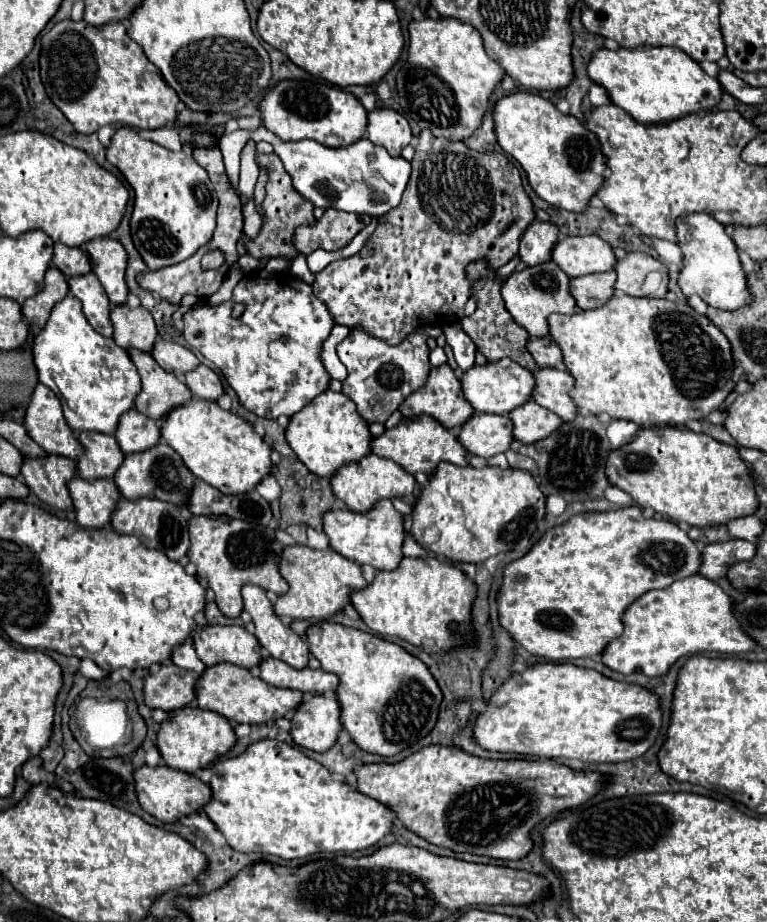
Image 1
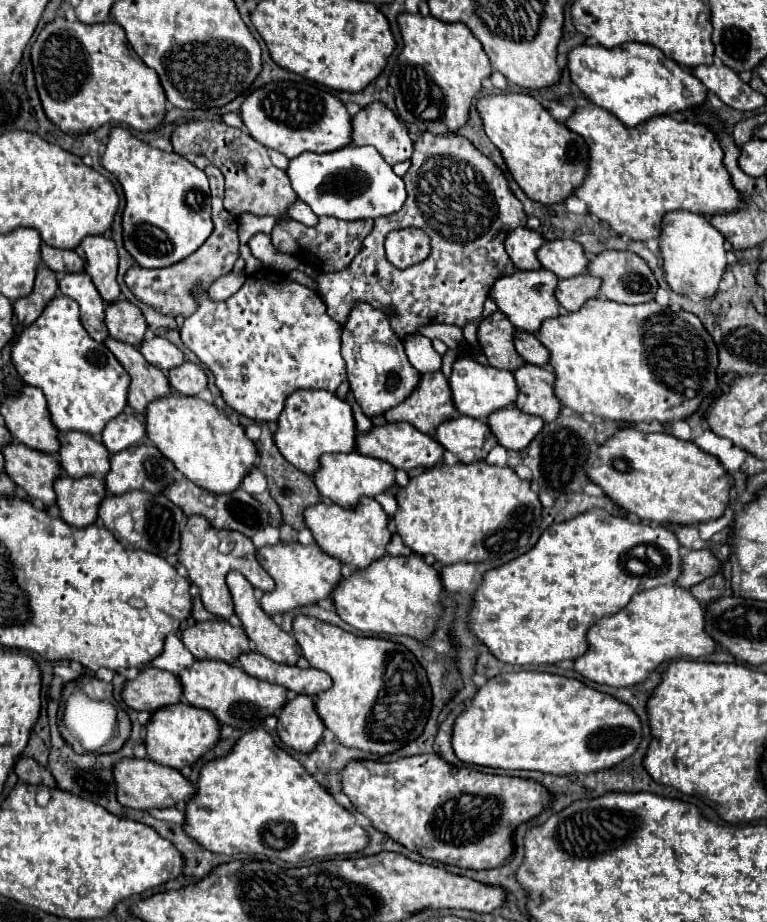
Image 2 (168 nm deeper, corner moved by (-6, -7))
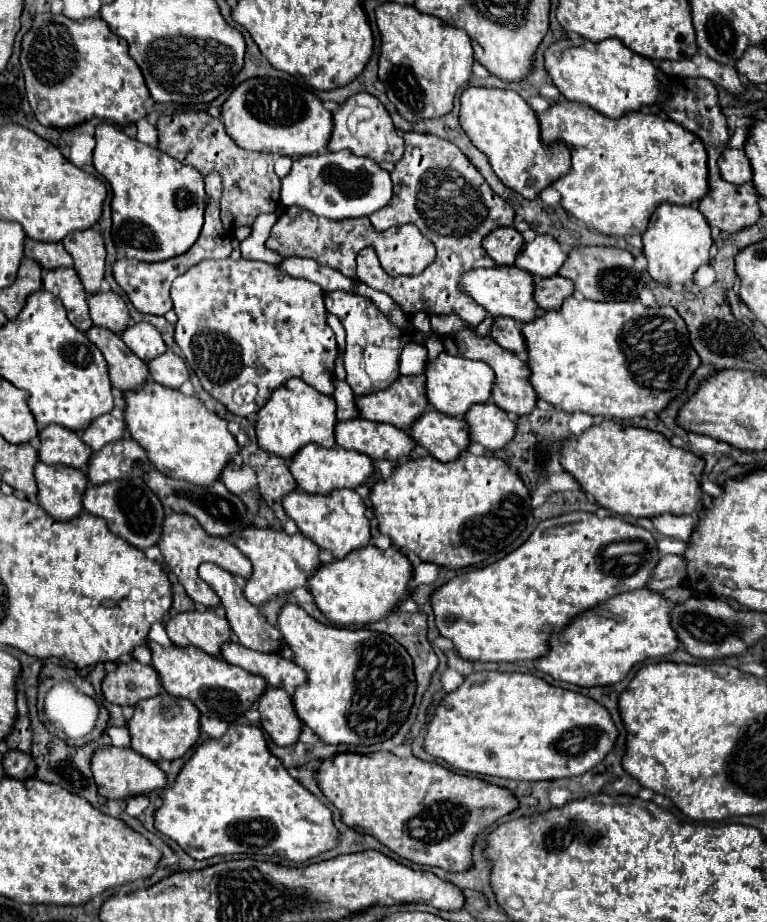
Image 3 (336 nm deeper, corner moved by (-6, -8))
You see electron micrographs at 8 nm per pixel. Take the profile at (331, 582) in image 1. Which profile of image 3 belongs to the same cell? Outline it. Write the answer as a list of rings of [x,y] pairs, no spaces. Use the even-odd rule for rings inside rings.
[[[250,527],[240,531],[236,539],[236,547],[252,561],[254,573],[244,587],[244,595],[252,605],[264,605],[278,595],[286,595],[298,587],[306,587],[310,575],[314,575],[322,561],[320,561],[320,547],[312,543],[302,533],[288,535],[282,529],[258,529]]]

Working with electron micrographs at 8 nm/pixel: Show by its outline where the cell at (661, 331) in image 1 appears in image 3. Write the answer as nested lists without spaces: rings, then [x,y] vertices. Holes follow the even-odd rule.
[[[568,297],[560,309],[554,311],[546,311],[540,319],[536,319],[534,323],[526,323],[522,329],[522,335],[526,339],[526,347],[528,347],[528,367],[532,367],[532,387],[536,389],[536,393],[552,403],[554,407],[568,411],[568,413],[576,413],[576,411],[584,411],[588,415],[602,415],[606,419],[624,419],[624,421],[636,421],[642,419],[646,413],[662,413],[668,403],[672,399],[676,399],[680,393],[686,391],[690,377],[694,375],[694,371],[702,365],[700,355],[696,355],[694,347],[688,341],[688,327],[684,323],[684,319],[680,319],[680,315],[676,313],[674,307],[646,307],[642,303],[632,303],[632,301],[620,301],[620,303],[600,303],[600,301],[588,301],[588,299],[576,299],[576,297]]]

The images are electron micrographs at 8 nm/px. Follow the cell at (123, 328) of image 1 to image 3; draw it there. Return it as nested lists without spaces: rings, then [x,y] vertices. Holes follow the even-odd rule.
[[[112,291],[94,293],[88,297],[90,317],[96,327],[108,327],[114,333],[122,333],[130,325],[130,311],[124,299]]]

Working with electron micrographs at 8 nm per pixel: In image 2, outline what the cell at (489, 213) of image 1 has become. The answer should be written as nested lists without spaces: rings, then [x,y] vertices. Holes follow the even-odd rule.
[[[428,132],[420,134],[418,140],[414,142],[414,154],[410,162],[412,164],[404,174],[406,192],[408,192],[404,206],[396,214],[374,220],[372,232],[364,238],[360,252],[356,254],[356,258],[346,270],[318,274],[320,294],[328,308],[328,314],[340,324],[346,322],[352,304],[362,300],[380,310],[392,306],[396,310],[396,318],[390,318],[390,324],[400,338],[416,332],[418,326],[426,326],[426,324],[464,326],[466,322],[472,322],[482,316],[484,302],[488,298],[488,290],[492,288],[492,282],[496,282],[500,274],[510,274],[514,270],[504,250],[504,238],[510,230],[518,226],[526,226],[526,214],[522,210],[520,200],[510,192],[504,172],[498,166],[492,166],[492,162],[484,158],[484,154],[480,154],[472,146],[472,142],[468,142],[458,134],[444,134],[444,136],[436,136]],[[408,226],[420,228],[430,236],[432,252],[424,262],[406,270],[398,270],[386,260],[384,238],[390,230],[402,230]]]

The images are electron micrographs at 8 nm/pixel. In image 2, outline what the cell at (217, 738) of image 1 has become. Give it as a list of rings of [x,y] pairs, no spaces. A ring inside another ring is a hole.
[[[180,700],[176,704],[170,704],[152,712],[152,718],[146,724],[144,746],[152,762],[180,770],[184,766],[194,764],[218,740],[220,740],[220,724],[216,722],[216,718],[212,718],[212,714],[208,714],[208,710],[204,708],[196,708]]]

